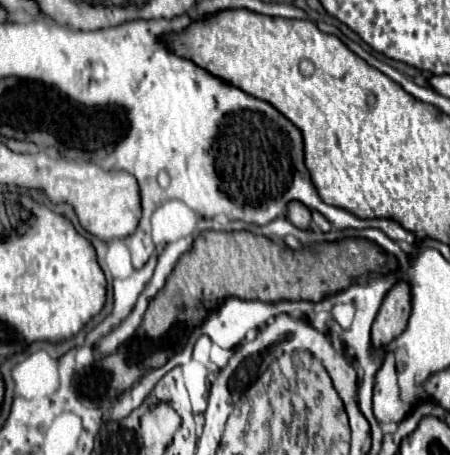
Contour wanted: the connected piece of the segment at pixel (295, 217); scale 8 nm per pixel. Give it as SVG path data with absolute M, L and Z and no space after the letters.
M293 202L293 206L289 206L287 218L299 230L309 230L311 228L311 212L305 210L305 206L297 206L297 202Z

